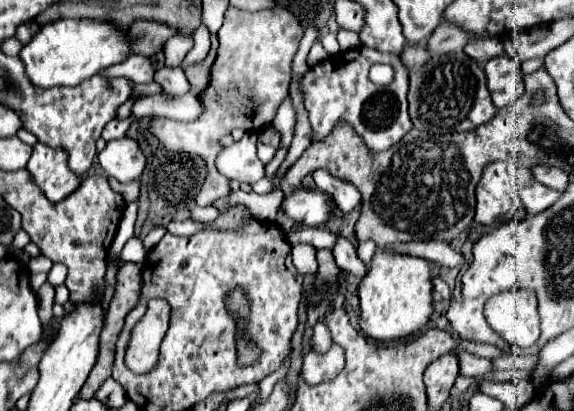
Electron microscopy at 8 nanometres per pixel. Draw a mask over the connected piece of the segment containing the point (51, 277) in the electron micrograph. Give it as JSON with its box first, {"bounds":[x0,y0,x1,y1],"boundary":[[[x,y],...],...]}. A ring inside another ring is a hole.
{"bounds":[48,263,66,287],"boundary":[[[56,263],[56,265],[50,269],[50,273],[48,273],[48,283],[56,287],[56,285],[62,285],[64,279],[66,279],[66,267]]]}

